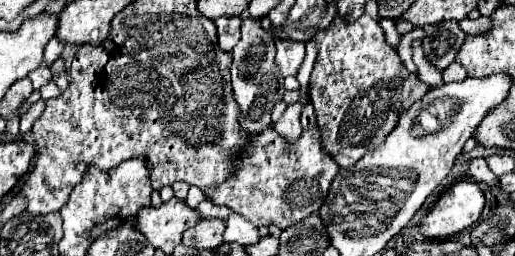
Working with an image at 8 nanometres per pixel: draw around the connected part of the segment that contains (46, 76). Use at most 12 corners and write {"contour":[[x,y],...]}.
{"contour":[[47,63],[29,73],[33,89],[51,81],[51,69]]}

